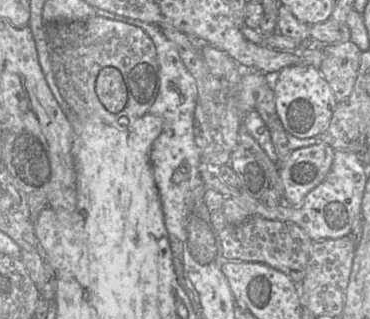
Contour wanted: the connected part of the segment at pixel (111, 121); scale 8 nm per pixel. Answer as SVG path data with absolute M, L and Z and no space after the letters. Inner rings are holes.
M94 16L86 21L57 22L53 24L48 24L46 25L46 34L50 62L59 92L62 98L72 109L72 111L80 119L98 117L101 121L103 121L106 124L114 126L118 129L125 129L126 127L121 126L118 122L118 120L121 117L129 118L130 116L140 116L141 118L148 113L159 92L160 70L157 60L156 47L152 39L145 33L143 29L121 21L116 21L101 16Z

